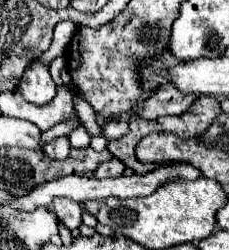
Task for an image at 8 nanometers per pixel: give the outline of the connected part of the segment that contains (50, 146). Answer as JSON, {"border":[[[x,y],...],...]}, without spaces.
{"border":[[[61,136],[61,138],[55,138],[55,140],[47,142],[47,144],[43,144],[43,152],[45,152],[49,158],[59,158],[59,160],[67,158],[69,148],[71,148],[71,146],[69,146],[69,138],[67,138],[67,136]]]}

